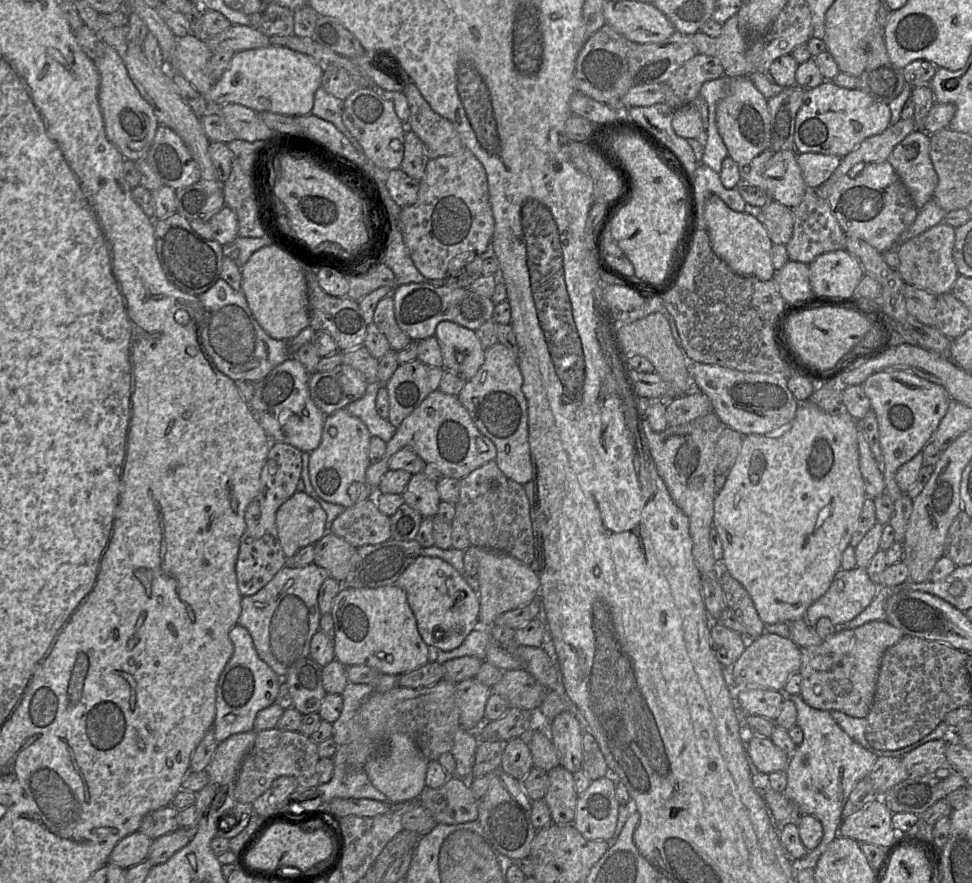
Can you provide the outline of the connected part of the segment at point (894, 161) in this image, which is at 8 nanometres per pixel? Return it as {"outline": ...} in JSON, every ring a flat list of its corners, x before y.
{"outline":[[915,129,898,143,888,157,889,163,907,188,917,209,932,199,938,174,930,158,930,135]]}

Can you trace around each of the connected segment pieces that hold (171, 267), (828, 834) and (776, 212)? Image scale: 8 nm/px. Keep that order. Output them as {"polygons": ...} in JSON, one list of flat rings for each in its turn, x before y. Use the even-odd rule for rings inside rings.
{"polygons":[[[179,213,154,220,154,238,157,257,167,279,182,292,199,296,221,278,224,259,222,245,200,236]],[[784,693,785,699,794,702,797,709,796,724,802,729,803,741,796,746,788,762,787,785,783,794,798,806,801,815,811,815,817,818,823,827,823,837,820,843,828,845,839,834,838,830,842,822,842,810,848,797,855,786,872,770,877,756,865,749,852,739,833,719,828,710,819,710,810,707,800,696]],[[769,199,762,207,760,221,764,225,773,244,786,245,793,233,793,214,789,207]]]}

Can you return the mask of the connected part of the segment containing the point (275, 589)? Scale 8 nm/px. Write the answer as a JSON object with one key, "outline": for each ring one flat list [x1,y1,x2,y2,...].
{"outline":[[315,563,301,568,285,566,257,593,242,597,238,624,248,630,260,659,269,665,280,678,284,678,298,661,310,656,312,637,321,629,319,590,329,577,331,577,330,573]]}

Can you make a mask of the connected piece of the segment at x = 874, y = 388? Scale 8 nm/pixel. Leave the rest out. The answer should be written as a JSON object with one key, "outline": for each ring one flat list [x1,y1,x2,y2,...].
{"outline":[[905,371,874,373,863,382,862,387,878,421,880,446,885,464,884,494,895,502,903,494,895,480,898,469,918,452,923,451,931,441,952,398,943,386]]}

